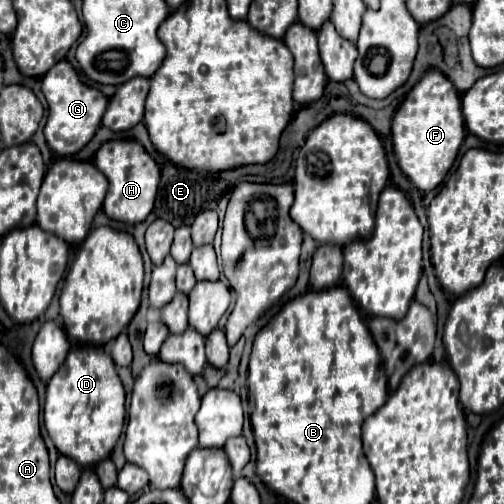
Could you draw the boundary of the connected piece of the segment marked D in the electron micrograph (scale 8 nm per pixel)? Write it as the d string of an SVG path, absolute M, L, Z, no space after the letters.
M80 344L72 348L58 372L50 378L44 402L44 424L60 454L90 468L110 456L126 416L126 392L116 364L102 346Z

